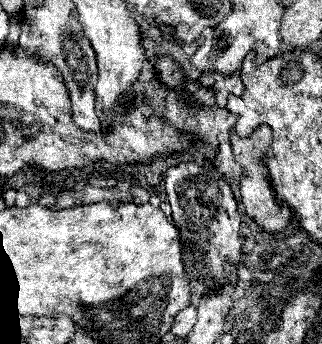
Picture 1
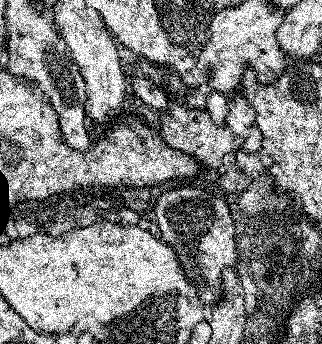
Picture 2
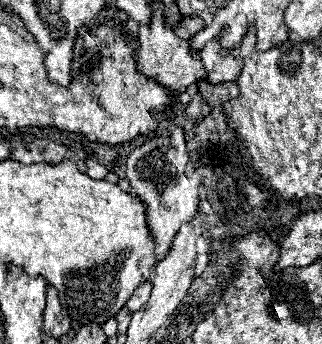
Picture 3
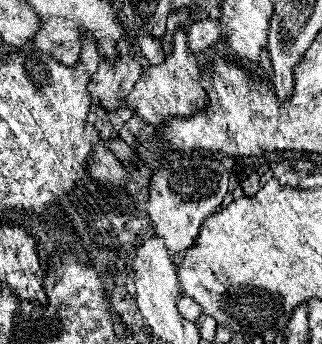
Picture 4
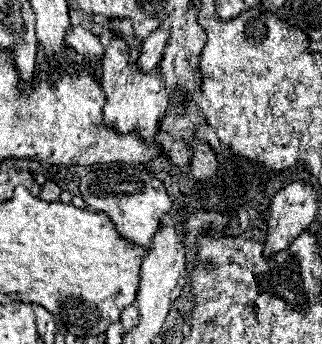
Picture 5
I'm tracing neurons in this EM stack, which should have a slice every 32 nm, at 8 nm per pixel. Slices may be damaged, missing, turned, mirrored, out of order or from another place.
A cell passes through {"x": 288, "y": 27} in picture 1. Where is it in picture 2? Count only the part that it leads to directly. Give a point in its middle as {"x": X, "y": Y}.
{"x": 305, "y": 26}

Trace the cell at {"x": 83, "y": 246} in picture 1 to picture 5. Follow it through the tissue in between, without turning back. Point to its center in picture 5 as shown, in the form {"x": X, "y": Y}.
{"x": 72, "y": 264}

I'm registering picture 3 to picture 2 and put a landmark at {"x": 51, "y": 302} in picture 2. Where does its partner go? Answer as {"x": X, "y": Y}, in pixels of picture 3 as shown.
{"x": 8, "y": 229}

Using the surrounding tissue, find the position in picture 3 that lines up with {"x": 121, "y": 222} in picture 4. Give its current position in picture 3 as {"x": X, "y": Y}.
{"x": 209, "y": 181}

